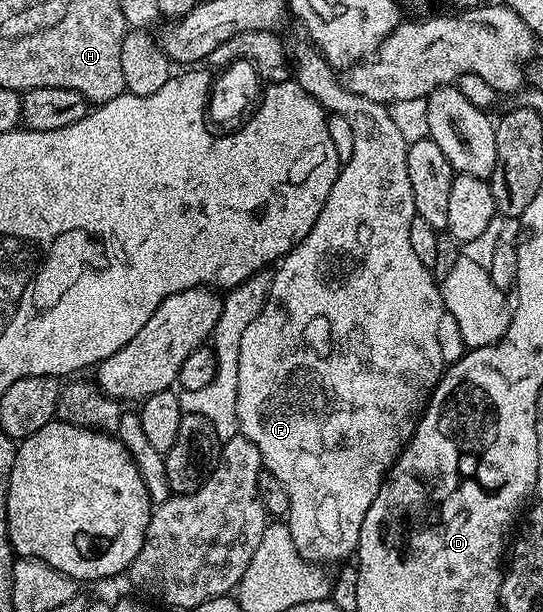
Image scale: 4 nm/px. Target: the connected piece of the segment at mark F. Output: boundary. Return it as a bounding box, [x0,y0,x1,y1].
[236,41,444,565]

